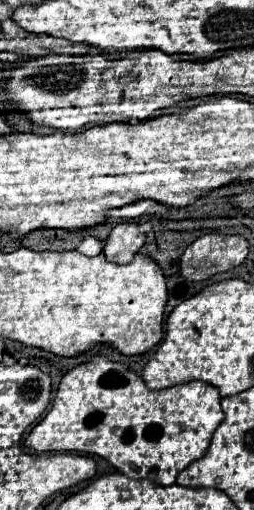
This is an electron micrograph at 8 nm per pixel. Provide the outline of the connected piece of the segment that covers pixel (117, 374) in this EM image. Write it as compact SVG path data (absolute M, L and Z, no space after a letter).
M95 355L89 363L69 371L55 401L25 439L25 447L39 453L77 451L99 455L133 479L173 485L177 475L201 459L215 429L225 419L219 391L203 381L151 391L145 381L121 363Z

